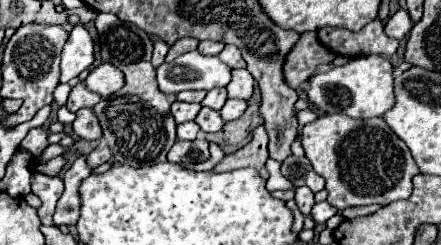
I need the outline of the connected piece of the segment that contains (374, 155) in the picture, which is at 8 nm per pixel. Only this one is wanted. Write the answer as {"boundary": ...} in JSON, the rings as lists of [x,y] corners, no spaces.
{"boundary":[[[320,114],[314,122],[302,126],[300,142],[306,150],[306,158],[314,166],[314,172],[326,180],[328,202],[340,212],[350,206],[364,206],[364,204],[388,206],[396,200],[406,200],[412,194],[412,178],[420,174],[408,146],[388,128],[384,118],[356,120],[348,118],[346,114]]]}

